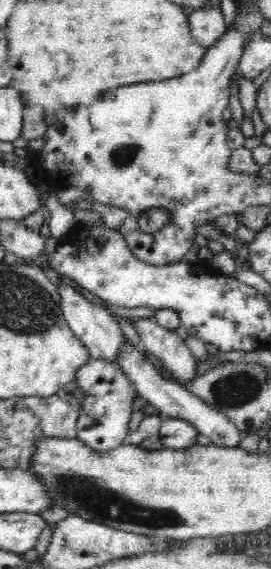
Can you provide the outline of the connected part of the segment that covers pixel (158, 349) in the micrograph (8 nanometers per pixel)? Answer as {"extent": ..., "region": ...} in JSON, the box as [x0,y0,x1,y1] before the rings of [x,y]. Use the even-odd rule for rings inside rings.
{"extent":[133,318,196,382],"region":[[[135,318],[133,322],[144,352],[159,358],[164,366],[172,372],[178,382],[191,381],[196,377],[196,359],[190,349],[175,331],[168,330],[154,319]]]}

